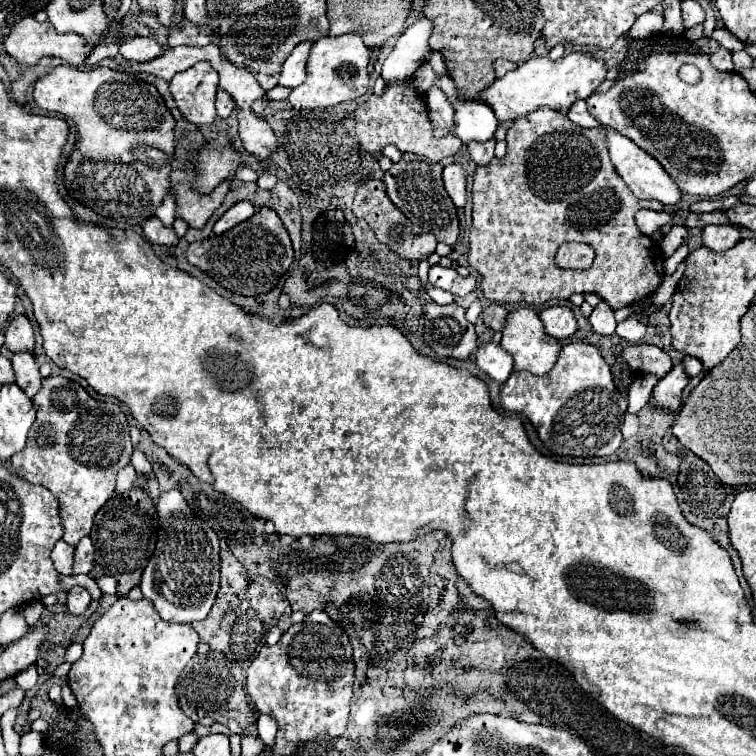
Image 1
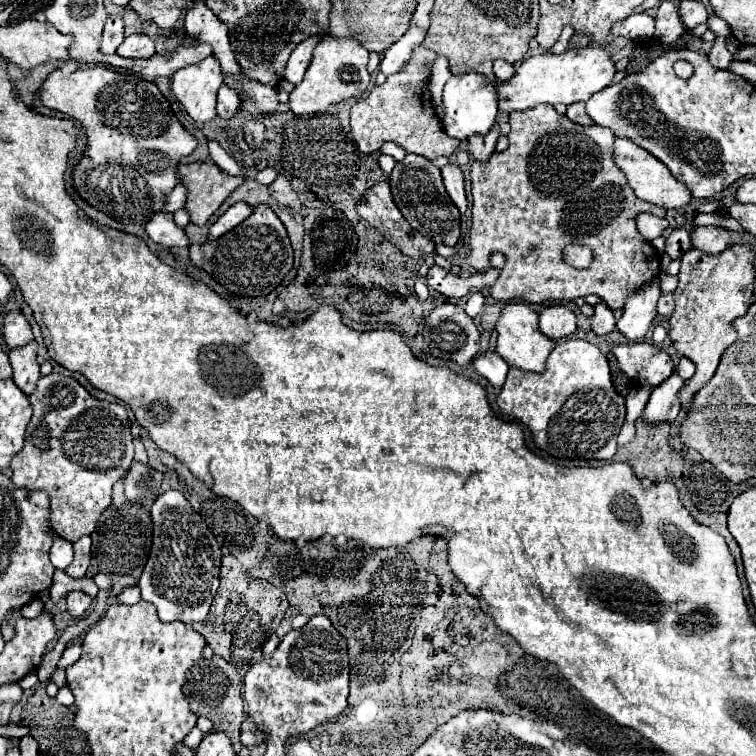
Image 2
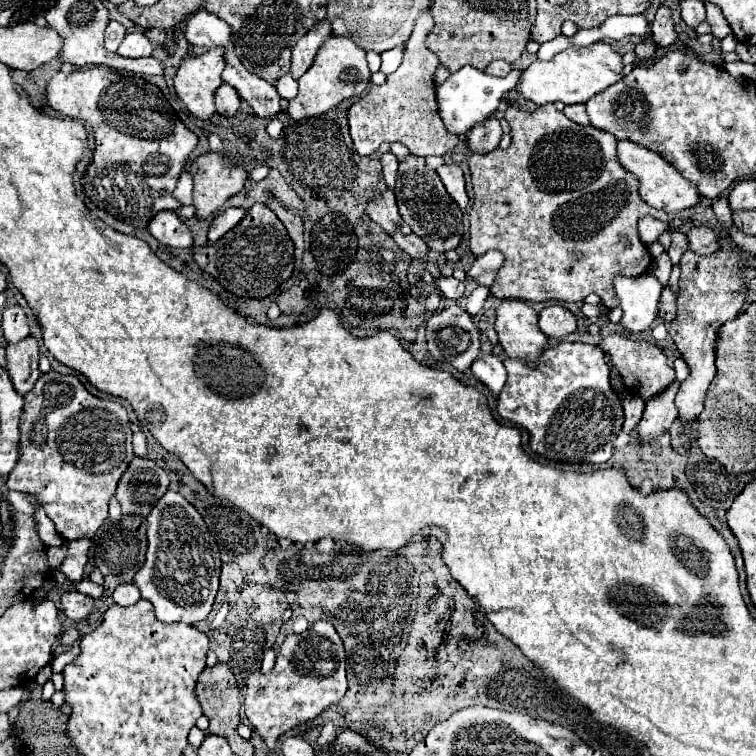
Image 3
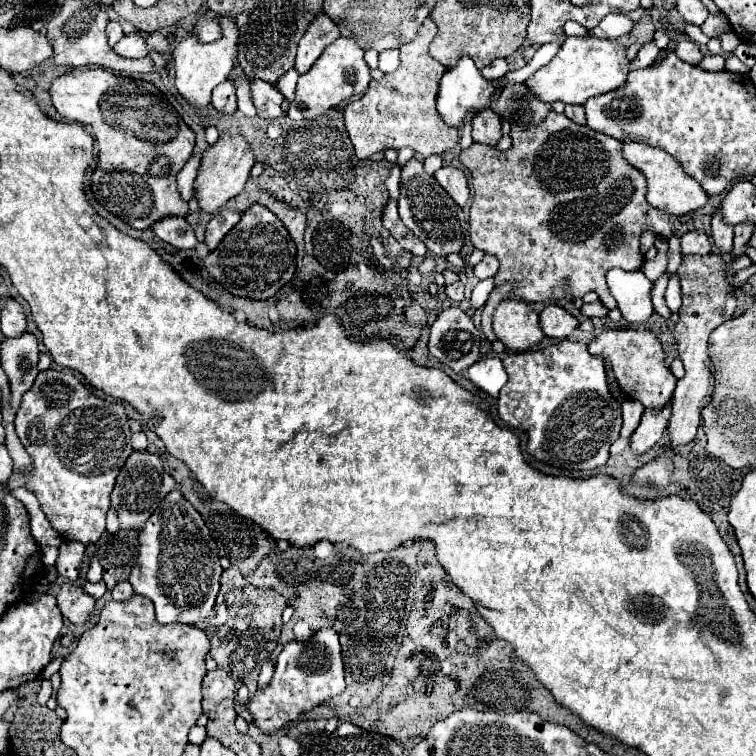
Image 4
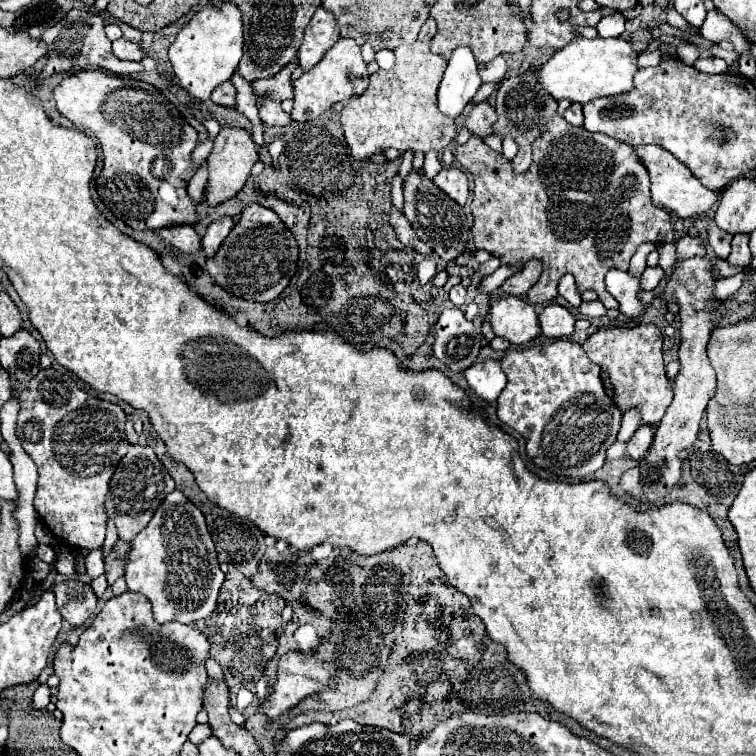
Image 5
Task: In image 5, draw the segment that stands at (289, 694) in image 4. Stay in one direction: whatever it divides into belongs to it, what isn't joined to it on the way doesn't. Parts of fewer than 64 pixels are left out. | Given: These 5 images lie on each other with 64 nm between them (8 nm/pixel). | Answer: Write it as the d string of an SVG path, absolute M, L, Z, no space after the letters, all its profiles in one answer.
M332 642L326 644L326 646L318 646L318 650L310 656L306 656L302 652L284 654L280 658L280 664L278 664L278 678L276 678L276 684L274 684L274 692L270 694L270 698L266 698L262 702L262 708L268 714L268 718L276 718L276 716L284 714L286 710L296 706L306 696L312 696L312 694L324 690L328 684L332 684L332 680L336 676L332 654L334 654L334 644Z

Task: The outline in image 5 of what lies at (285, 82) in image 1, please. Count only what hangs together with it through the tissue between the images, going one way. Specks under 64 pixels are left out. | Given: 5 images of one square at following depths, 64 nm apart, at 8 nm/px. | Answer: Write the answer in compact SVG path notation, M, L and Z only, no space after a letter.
M318 8L304 32L304 40L298 50L300 66L304 70L316 66L318 60L328 52L328 48L334 46L338 38L340 38L340 32L338 32L336 18L324 8Z

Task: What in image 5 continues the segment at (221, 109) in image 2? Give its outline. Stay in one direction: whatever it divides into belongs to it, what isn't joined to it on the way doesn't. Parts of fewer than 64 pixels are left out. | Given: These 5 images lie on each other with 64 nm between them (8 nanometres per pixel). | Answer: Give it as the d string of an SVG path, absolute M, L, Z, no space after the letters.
M228 80L228 82L220 84L220 86L212 92L210 100L216 102L216 104L220 104L220 106L234 106L234 104L236 104L236 90L234 90L232 82Z

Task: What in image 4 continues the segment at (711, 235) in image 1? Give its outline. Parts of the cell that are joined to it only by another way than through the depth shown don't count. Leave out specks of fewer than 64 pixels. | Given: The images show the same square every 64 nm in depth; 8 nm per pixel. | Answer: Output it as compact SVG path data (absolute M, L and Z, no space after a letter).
M694 230L694 232L686 232L680 238L680 248L682 248L682 256L686 256L686 254L710 254L712 242L704 232Z

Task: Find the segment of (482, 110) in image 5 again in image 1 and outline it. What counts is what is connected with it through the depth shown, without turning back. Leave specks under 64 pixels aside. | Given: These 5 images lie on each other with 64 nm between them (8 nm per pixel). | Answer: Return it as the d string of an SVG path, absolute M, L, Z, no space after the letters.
M496 138L488 140L486 144L478 144L478 142L468 144L470 160L476 164L488 164L494 158L494 144L496 144Z

